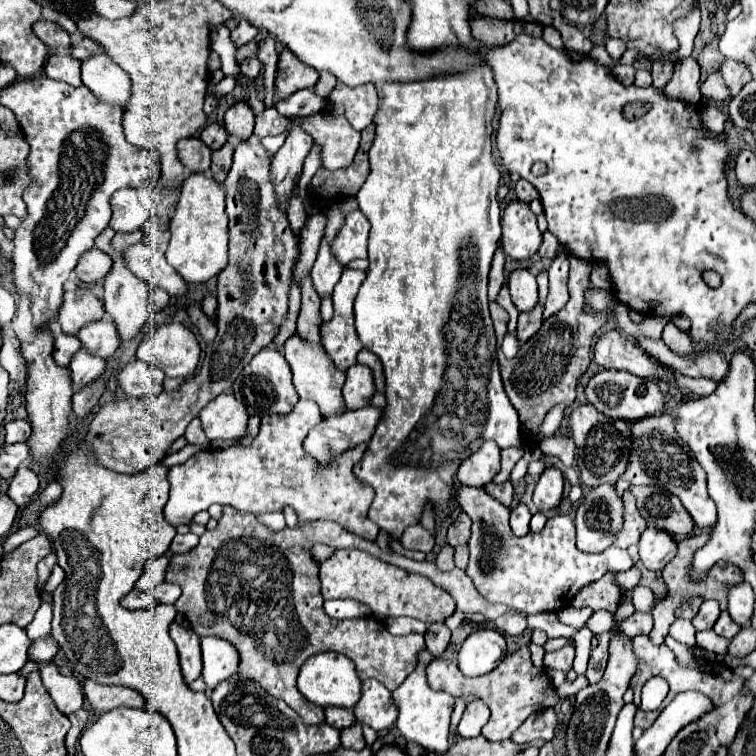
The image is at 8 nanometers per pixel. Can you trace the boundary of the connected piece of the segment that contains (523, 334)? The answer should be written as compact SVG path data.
M537 306L533 308L533 312L527 312L527 314L519 314L519 324L517 324L517 342L519 346L525 344L541 326L543 322L543 308Z

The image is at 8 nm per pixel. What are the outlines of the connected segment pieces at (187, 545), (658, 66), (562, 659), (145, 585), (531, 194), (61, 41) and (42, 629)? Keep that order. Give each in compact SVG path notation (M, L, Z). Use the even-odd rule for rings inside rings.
M185 534L185 536L175 536L173 538L173 544L171 544L171 550L173 552L189 552L189 550L193 550L195 546L197 546L197 542L199 542L199 538L195 536L195 534Z
M661 58L657 62L653 62L651 66L651 76L653 76L653 86L657 88L665 88L665 84L671 80L673 76L673 64L667 58Z
M567 644L561 650L545 654L545 668L557 668L557 670L567 672L567 670L571 670L573 658L575 658L575 646Z
M161 556L161 558L149 558L145 562L145 570L141 574L141 578L135 582L137 590L149 590L157 584L161 584L165 580L165 570L169 566L169 558Z
M519 180L517 186L515 186L515 192L517 192L517 198L519 198L519 200L525 200L525 202L531 202L531 200L539 198L535 186L529 184L527 180Z
M39 20L37 24L33 24L33 32L35 32L35 36L37 36L39 40L43 40L43 42L47 44L47 48L51 48L51 50L61 50L61 48L67 50L67 48L71 46L69 34L67 34L61 26L57 26L57 24L53 24L53 22Z
M41 604L41 608L37 610L35 614L35 620L29 624L29 630L27 630L27 636L31 640L37 640L37 638L43 638L51 632L51 616L53 616L53 606L49 604Z

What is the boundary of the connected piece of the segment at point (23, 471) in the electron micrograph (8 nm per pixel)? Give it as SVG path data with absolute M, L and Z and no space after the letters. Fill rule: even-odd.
M21 466L17 470L17 474L13 476L11 484L9 484L7 496L19 508L23 508L23 506L27 506L33 500L33 496L37 494L37 490L39 490L39 478L37 478L37 474L29 466Z

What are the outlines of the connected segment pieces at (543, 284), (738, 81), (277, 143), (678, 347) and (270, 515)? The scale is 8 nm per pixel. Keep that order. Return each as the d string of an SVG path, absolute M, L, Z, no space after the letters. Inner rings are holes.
M543 270L536 277L539 289L539 304L544 307L548 295L548 274Z
M725 60L725 62L721 64L721 68L719 68L719 74L723 76L725 86L729 88L729 94L731 94L731 96L735 96L735 94L745 86L745 82L751 80L749 70L747 70L743 64L737 64L737 62L733 62L733 60Z
M281 134L275 137L265 137L261 140L261 142L267 151L271 152L272 154L275 154L283 145L285 138L286 134Z
M671 320L663 328L663 342L675 352L681 352L681 354L693 352L693 344L691 344L689 336L685 332L681 332Z
M267 512L267 514L261 514L259 518L263 520L265 526L269 526L269 528L273 528L273 530L281 530L281 528L287 526L287 524L285 524L285 516L283 516L281 512Z

